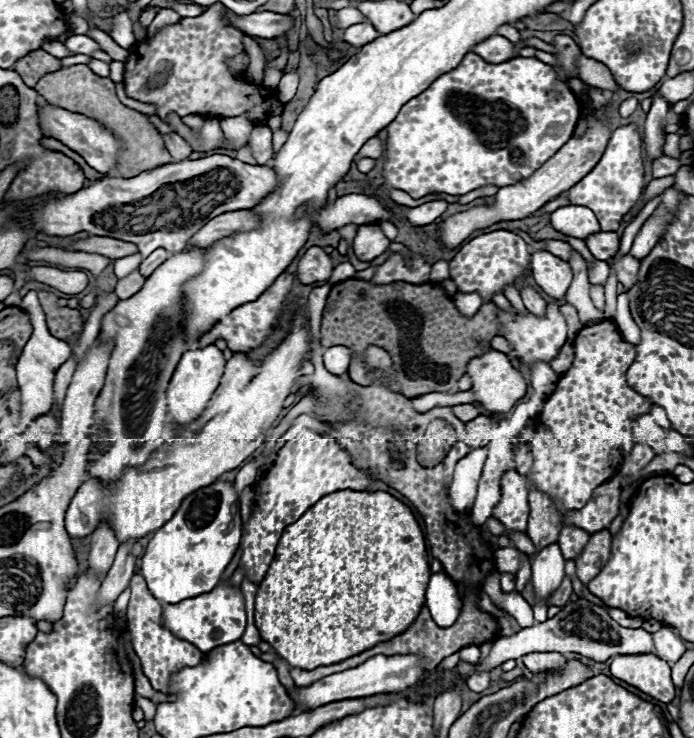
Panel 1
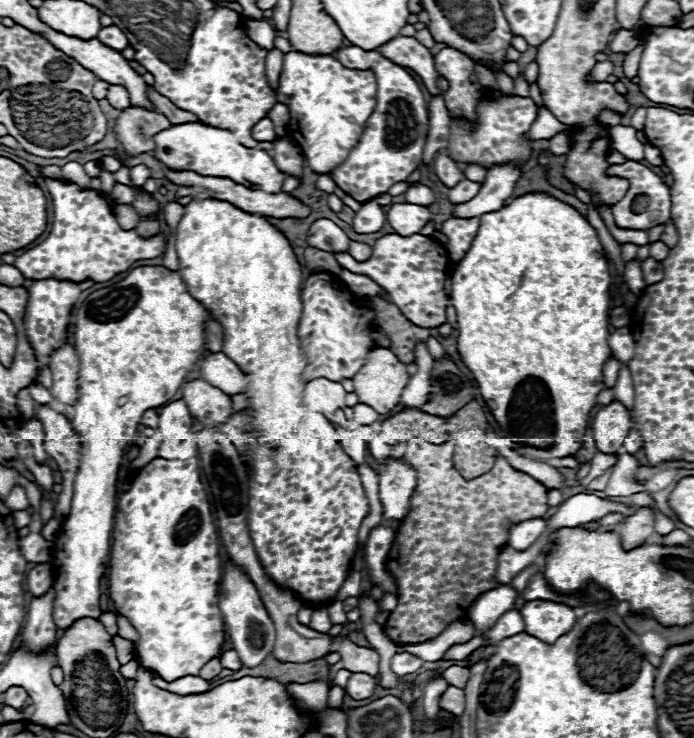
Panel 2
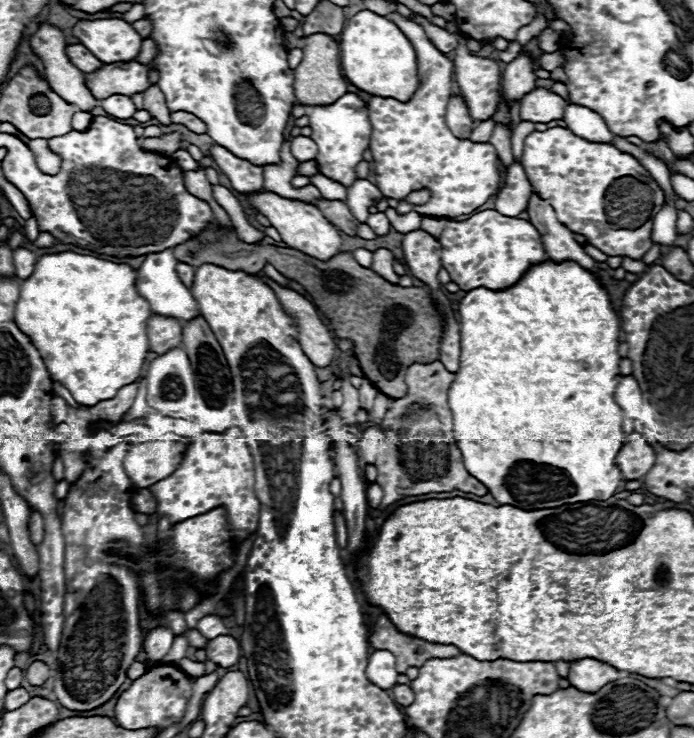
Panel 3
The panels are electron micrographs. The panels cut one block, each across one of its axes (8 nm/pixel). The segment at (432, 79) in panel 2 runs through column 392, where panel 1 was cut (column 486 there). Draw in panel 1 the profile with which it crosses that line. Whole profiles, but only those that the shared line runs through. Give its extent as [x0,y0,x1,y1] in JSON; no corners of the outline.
[472,36,516,64]

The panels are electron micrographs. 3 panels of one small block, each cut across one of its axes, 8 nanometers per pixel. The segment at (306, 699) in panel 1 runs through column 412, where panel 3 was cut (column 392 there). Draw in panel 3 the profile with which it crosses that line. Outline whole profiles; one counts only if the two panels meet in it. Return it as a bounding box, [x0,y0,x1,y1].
[366,650,396,690]

